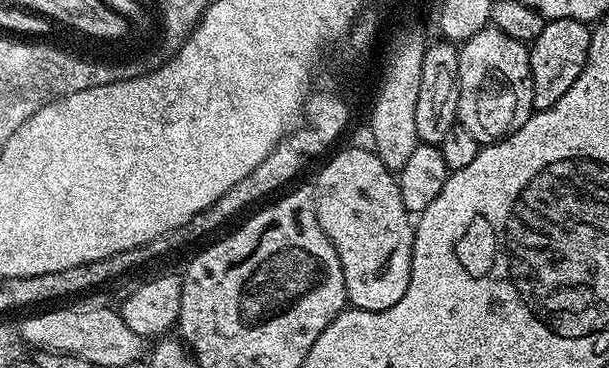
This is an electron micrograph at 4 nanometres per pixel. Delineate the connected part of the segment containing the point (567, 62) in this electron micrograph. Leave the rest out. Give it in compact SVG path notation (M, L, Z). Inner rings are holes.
M546 20L540 34L529 45L530 69L534 83L534 107L551 108L580 78L588 58L591 29L580 20Z

